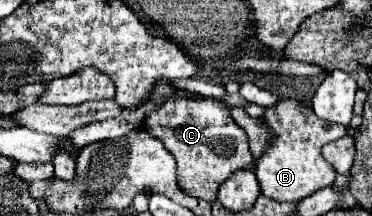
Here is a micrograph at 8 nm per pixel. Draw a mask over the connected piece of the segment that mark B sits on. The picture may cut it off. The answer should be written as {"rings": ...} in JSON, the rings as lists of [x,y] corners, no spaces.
{"rings":[[[282,98],[274,106],[266,108],[260,116],[264,126],[272,132],[274,140],[254,162],[254,174],[260,182],[260,192],[272,200],[302,200],[326,184],[334,184],[336,170],[322,158],[322,146],[346,136],[348,128],[342,124],[326,122],[318,118],[312,108],[294,98]]]}

